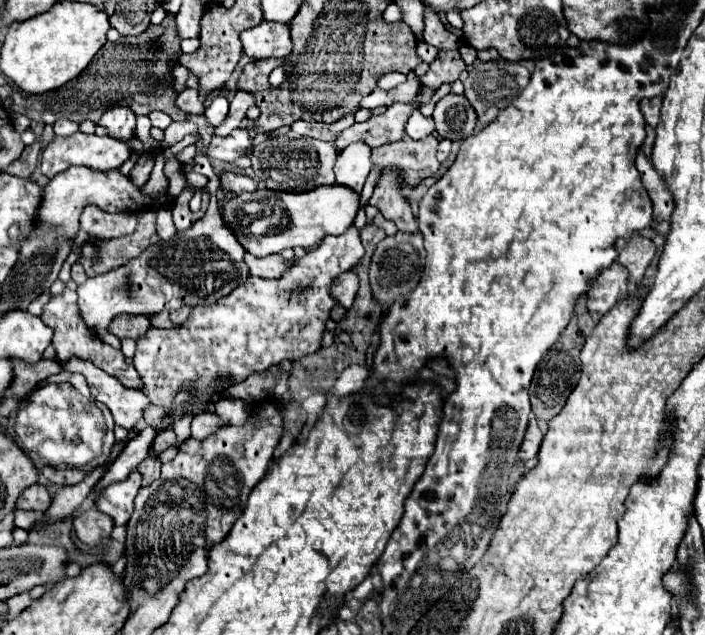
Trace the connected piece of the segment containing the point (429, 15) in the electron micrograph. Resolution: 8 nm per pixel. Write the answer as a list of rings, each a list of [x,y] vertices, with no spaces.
[[[424,9],[424,41],[438,47],[438,49],[458,49],[462,45],[462,39],[458,35],[452,35],[446,31],[444,23],[438,19],[438,15],[432,9]]]

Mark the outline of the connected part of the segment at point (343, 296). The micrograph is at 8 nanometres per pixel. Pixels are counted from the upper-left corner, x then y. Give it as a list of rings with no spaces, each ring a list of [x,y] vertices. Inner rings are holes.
[[[354,271],[342,273],[342,275],[332,283],[330,293],[334,295],[334,299],[336,299],[342,307],[350,309],[352,303],[354,303],[354,297],[356,297],[356,293],[358,293],[358,275],[356,275]]]

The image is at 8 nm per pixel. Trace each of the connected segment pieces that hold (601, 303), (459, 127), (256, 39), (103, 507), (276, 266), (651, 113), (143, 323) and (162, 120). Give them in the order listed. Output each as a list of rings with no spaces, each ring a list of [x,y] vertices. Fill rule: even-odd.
[[[612,263],[610,269],[601,271],[592,282],[590,293],[587,293],[587,307],[590,312],[603,315],[626,297],[628,297],[628,271],[620,263]]]
[[[448,93],[436,103],[432,119],[436,123],[438,137],[450,141],[470,137],[476,131],[476,121],[478,121],[466,97],[454,93]]]
[[[262,21],[258,27],[242,31],[240,41],[250,59],[284,59],[292,51],[290,27],[276,21]]]
[[[132,471],[130,477],[122,483],[114,483],[102,491],[96,499],[96,507],[114,519],[114,525],[126,525],[134,511],[134,497],[140,489],[140,475]]]
[[[244,253],[246,267],[250,269],[250,275],[264,277],[264,279],[278,279],[292,261],[286,261],[282,255],[270,255],[270,257],[254,257],[252,253]]]
[[[652,97],[652,99],[642,99],[642,101],[640,101],[642,115],[644,115],[646,123],[648,123],[648,125],[652,125],[652,127],[656,127],[656,125],[658,125],[660,105],[662,105],[662,97]]]
[[[116,315],[108,331],[118,339],[138,339],[150,329],[150,319],[146,315]]]
[[[150,111],[150,113],[148,113],[148,117],[150,117],[152,125],[154,125],[154,127],[158,127],[158,129],[162,129],[162,131],[172,123],[172,119],[170,119],[166,113],[162,113],[162,111]]]

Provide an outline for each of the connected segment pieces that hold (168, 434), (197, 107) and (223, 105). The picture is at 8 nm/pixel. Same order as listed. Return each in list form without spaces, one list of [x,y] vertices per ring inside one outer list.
[[[164,429],[162,433],[158,433],[156,441],[154,441],[154,451],[164,451],[168,447],[176,447],[178,445],[178,437],[172,429]]]
[[[184,89],[178,97],[176,97],[176,105],[186,111],[186,113],[204,113],[206,105],[202,101],[198,101],[198,91],[192,91],[192,89]]]
[[[216,97],[214,101],[210,101],[210,105],[208,105],[208,109],[206,109],[204,115],[206,115],[206,119],[208,119],[214,127],[218,127],[218,125],[224,123],[226,113],[228,113],[228,99]]]

